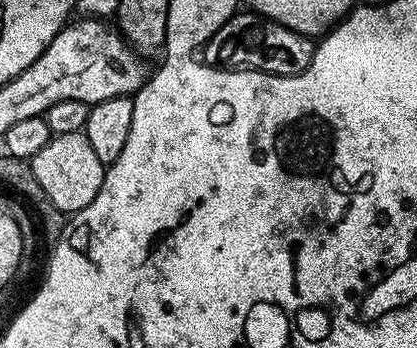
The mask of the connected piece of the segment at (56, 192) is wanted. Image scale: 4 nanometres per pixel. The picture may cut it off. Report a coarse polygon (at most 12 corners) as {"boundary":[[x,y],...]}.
{"boundary":[[86,132],[54,134],[31,157],[53,207],[80,213],[105,167]]}

